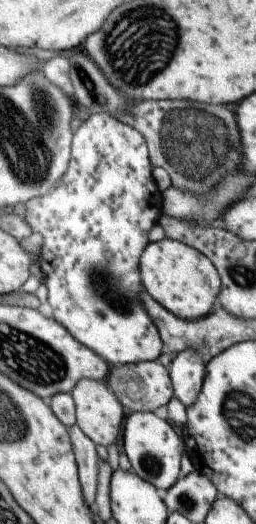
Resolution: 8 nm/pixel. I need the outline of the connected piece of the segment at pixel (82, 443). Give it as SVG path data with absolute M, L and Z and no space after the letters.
M73 424L67 428L71 452L73 452L83 502L93 507L97 480L97 453L91 440Z

